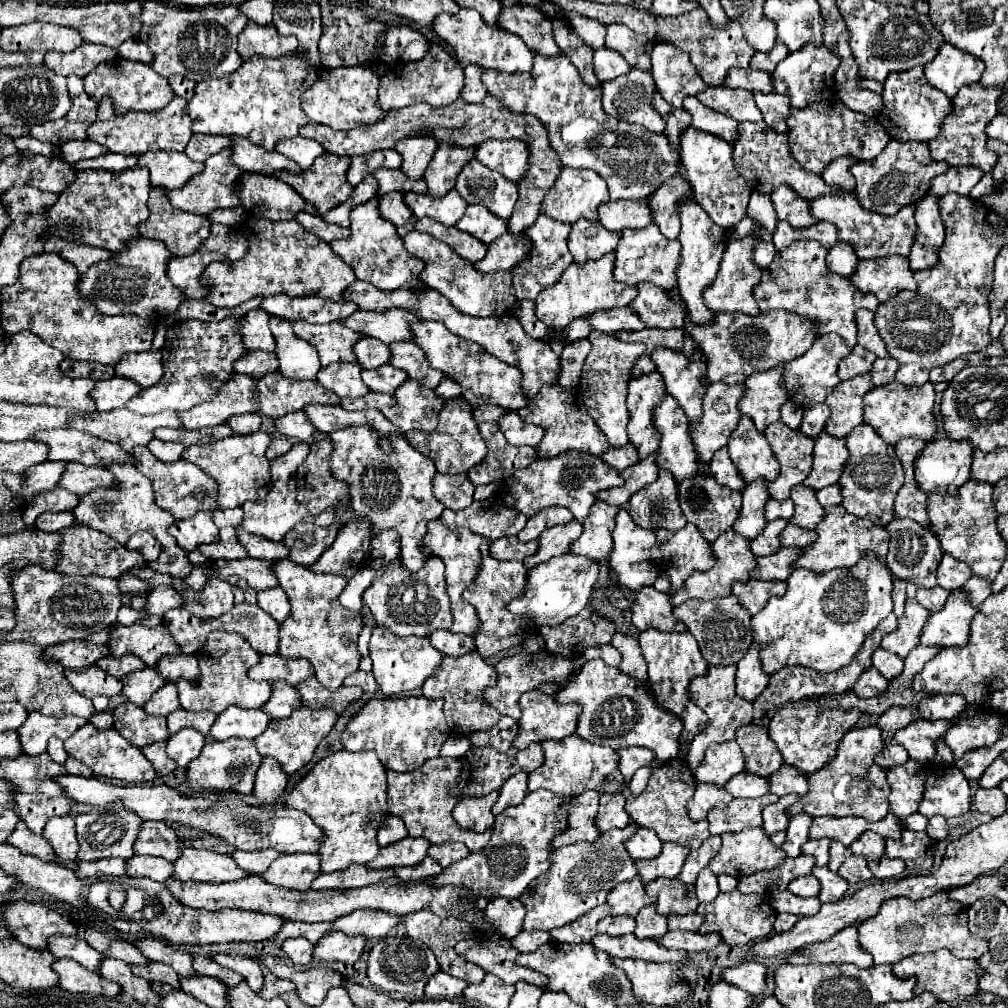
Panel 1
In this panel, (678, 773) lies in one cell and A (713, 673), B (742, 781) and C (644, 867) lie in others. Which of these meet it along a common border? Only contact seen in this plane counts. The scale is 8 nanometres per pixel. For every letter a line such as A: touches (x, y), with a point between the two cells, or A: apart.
A: touches (688, 765)
B: apart
C: touches (678, 843)

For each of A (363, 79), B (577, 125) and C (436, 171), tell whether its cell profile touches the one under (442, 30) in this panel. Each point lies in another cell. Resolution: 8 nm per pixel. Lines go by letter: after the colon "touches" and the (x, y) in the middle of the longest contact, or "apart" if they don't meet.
A: apart
B: touches (516, 72)
C: apart

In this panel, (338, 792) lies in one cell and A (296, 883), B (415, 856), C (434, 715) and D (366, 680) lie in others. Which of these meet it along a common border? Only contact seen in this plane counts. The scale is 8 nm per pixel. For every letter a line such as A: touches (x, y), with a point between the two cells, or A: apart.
A: touches (319, 861)
B: touches (376, 856)
C: touches (368, 750)
D: apart

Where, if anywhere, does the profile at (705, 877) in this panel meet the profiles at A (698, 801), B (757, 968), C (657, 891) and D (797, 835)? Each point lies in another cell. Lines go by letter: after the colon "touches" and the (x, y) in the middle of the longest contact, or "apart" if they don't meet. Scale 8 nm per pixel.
A: apart
B: apart
C: touches (695, 894)
D: apart

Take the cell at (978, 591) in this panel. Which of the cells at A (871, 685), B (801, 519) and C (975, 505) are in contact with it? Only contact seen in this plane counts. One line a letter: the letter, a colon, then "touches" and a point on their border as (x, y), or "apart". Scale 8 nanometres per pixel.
A: apart
B: apart
C: touches (982, 577)

